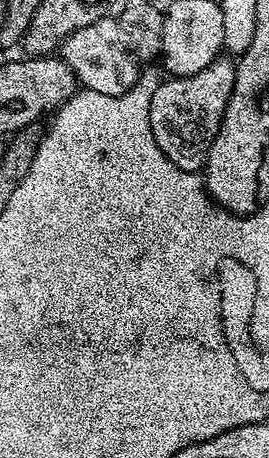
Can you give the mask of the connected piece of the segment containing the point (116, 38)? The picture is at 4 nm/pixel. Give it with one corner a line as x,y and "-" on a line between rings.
102,18
74,30
62,44
61,57
65,64
69,64
76,83
82,89
101,92
105,96
124,94
139,79
140,71
131,70
137,62
127,47
125,32
121,32
121,24
114,18

